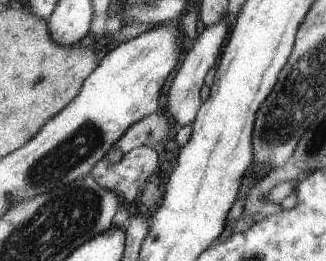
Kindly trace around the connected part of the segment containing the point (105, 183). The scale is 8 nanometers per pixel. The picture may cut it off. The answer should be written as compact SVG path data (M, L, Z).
M137 146L125 154L120 162L112 162L103 157L91 174L101 187L122 191L126 204L131 207L139 195L139 187L150 181L150 177L159 165L159 150L149 146Z

